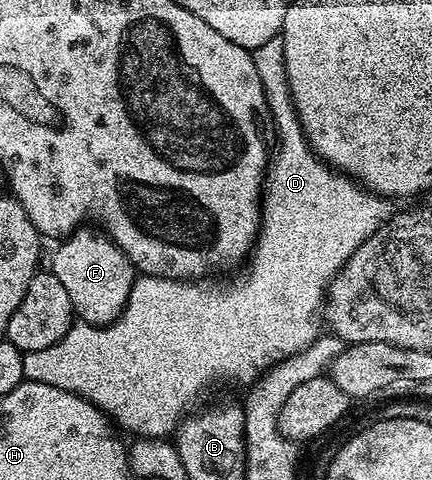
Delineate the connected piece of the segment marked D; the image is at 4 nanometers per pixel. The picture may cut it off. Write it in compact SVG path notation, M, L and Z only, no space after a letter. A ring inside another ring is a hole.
M282 38L273 41L265 41L254 51L255 64L257 65L257 77L261 77L261 85L265 89L267 98L267 110L270 122L279 130L279 148L274 148L269 159L269 166L263 184L263 194L261 196L261 222L259 224L259 235L255 238L254 248L246 264L247 272L239 275L236 279L227 279L224 283L211 283L215 281L192 281L190 279L166 279L156 275L140 274L135 282L131 284L131 292L127 298L125 309L119 314L118 319L114 319L107 327L95 327L92 323L82 321L76 322L61 337L57 345L49 345L49 349L40 351L29 351L23 356L23 377L24 380L33 383L44 383L60 387L66 391L71 391L75 395L81 396L85 401L89 401L99 411L102 411L112 423L118 425L124 432L132 431L132 436L145 439L167 439L183 422L185 416L192 410L191 407L199 399L199 394L206 389L210 383L219 383L222 379L236 379L242 385L250 384L259 378L260 374L272 367L275 363L287 359L291 355L301 353L319 338L321 334L321 316L325 306L325 292L331 285L331 280L336 273L343 268L343 264L353 254L358 247L365 242L369 236L376 231L382 223L387 222L393 214L393 203L390 199L359 186L354 179L344 175L330 167L315 154L315 150L307 143L301 129L301 121L295 112L295 106L291 100L291 90L287 84L287 74L285 73L285 53L283 52Z

